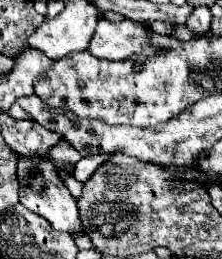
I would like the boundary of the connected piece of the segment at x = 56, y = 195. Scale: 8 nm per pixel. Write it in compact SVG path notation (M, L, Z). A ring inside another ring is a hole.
M20 157L18 175L26 177L26 171L30 171L30 167L34 167L34 165L40 167L42 177L46 179L46 191L44 191L46 195L38 195L38 193L30 193L28 189L20 189L20 203L26 209L42 215L56 231L70 233L70 235L84 233L82 221L78 217L76 199L70 195L70 191L62 183L62 179L54 173L52 163L48 163L46 159L40 159L40 157Z

